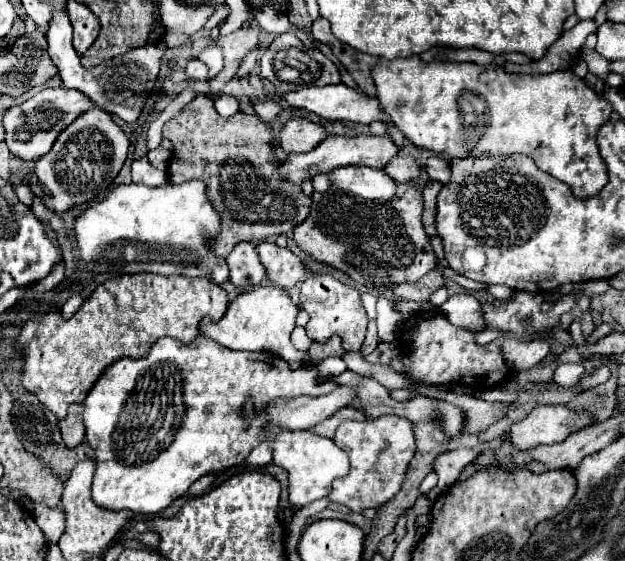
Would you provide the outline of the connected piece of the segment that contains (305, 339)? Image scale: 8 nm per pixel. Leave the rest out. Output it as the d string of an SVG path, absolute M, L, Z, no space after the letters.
M299 326L291 334L291 342L297 350L303 350L303 352L307 352L311 346L311 338L305 334L305 328L299 328Z

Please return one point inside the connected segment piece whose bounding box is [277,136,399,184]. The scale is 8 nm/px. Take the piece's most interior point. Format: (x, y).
(334, 151)

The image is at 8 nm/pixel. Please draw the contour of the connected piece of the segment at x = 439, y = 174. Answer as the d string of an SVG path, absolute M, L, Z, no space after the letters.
M431 156L425 164L425 170L427 170L431 180L437 180L441 184L447 184L451 180L451 168L449 168L449 162L445 158Z

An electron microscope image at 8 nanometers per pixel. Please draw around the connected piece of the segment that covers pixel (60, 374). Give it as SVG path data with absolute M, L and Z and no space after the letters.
M123 274L115 280L107 280L83 302L79 312L71 320L63 320L61 312L47 312L31 318L17 340L25 366L21 372L21 382L27 392L35 394L43 406L47 406L59 420L67 416L67 406L73 402L83 402L91 386L97 382L99 374L111 362L119 358L141 358L147 350L163 336L171 336L183 344L189 344L199 336L199 324L205 316L211 320L221 320L227 312L227 292L211 284L207 278L187 278L187 276L157 276L157 274Z

